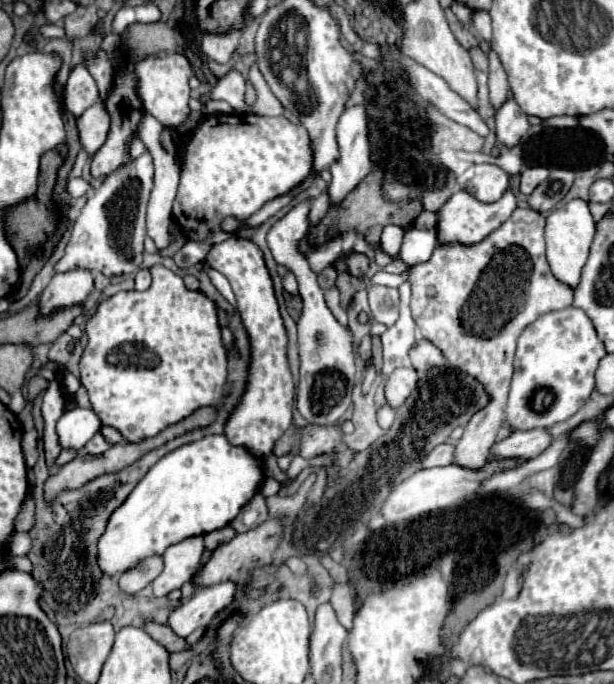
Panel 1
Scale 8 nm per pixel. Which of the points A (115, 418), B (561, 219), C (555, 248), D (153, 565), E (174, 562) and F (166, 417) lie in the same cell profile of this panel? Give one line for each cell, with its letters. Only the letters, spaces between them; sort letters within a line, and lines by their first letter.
A F
B C
D
E

